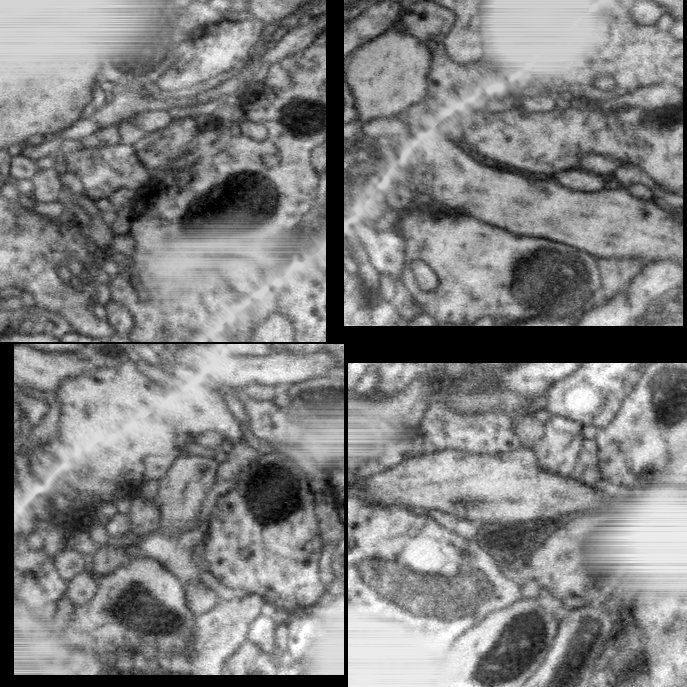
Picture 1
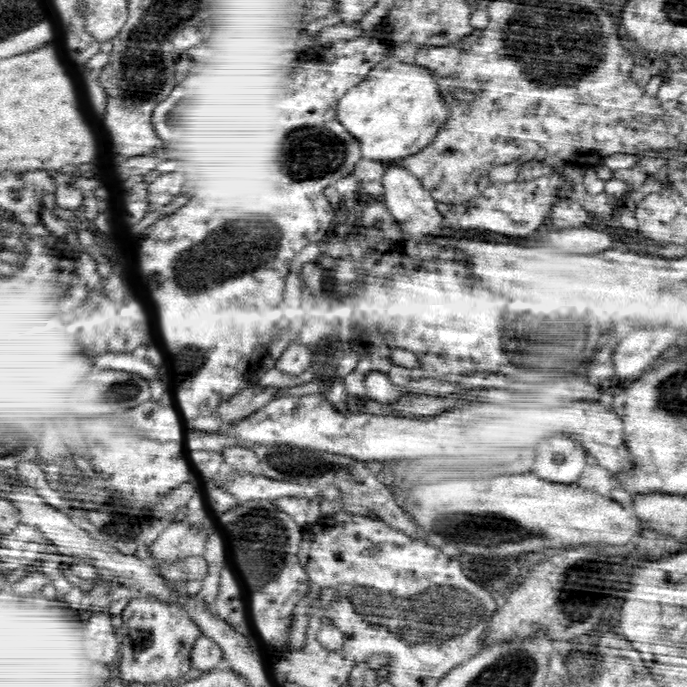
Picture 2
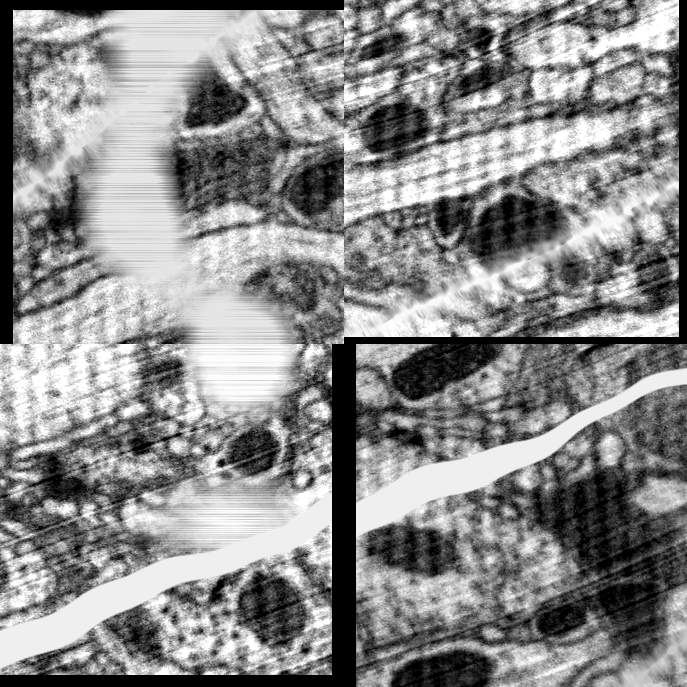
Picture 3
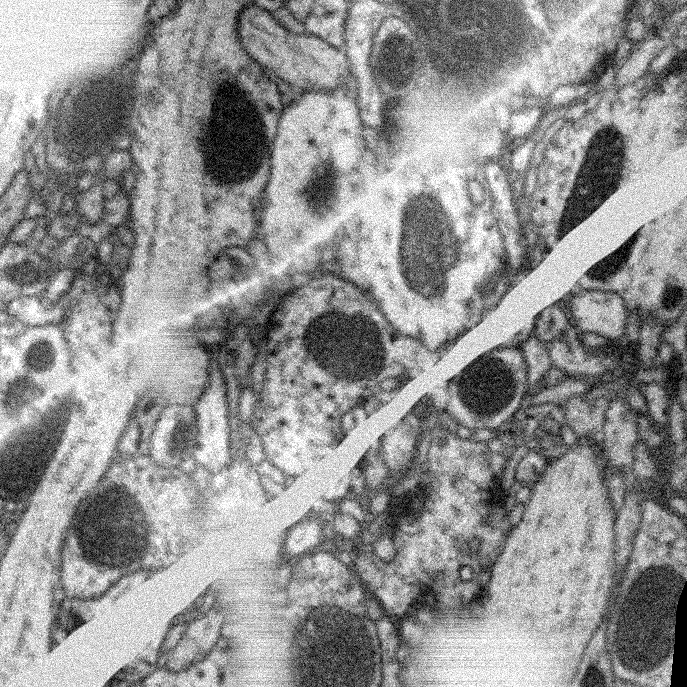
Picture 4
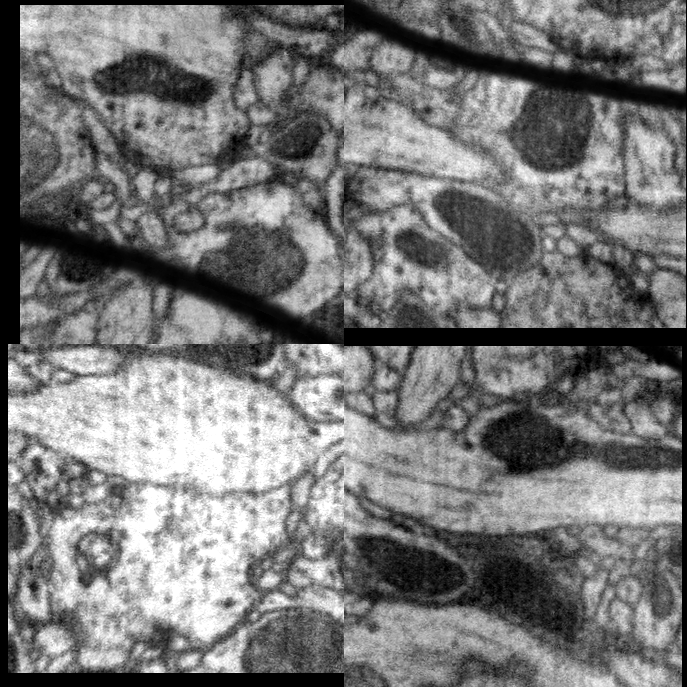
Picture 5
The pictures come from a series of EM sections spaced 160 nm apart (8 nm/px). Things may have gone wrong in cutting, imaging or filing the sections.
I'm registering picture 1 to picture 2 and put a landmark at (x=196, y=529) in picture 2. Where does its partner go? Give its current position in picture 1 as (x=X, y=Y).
(x=184, y=478)

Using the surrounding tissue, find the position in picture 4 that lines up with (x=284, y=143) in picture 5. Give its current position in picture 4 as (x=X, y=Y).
(x=558, y=317)

